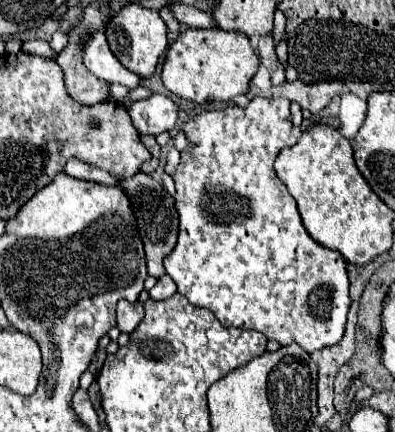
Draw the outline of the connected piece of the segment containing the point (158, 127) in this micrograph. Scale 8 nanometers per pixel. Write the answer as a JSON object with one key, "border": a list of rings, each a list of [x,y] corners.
{"border":[[[152,94],[146,100],[138,100],[128,110],[134,126],[140,134],[160,134],[172,130],[178,118],[178,106],[162,94]]]}

